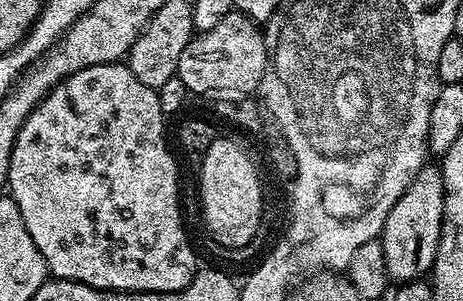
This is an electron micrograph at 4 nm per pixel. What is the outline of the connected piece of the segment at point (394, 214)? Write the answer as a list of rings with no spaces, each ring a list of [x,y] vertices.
[[[425,166],[417,178],[401,194],[399,201],[389,210],[383,223],[383,243],[387,275],[392,281],[406,282],[426,277],[435,266],[435,255],[441,238],[445,186],[443,173],[438,167]]]

